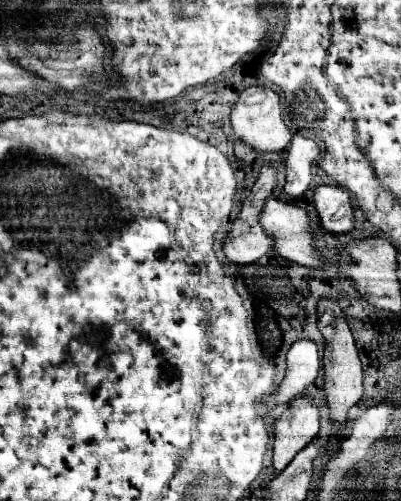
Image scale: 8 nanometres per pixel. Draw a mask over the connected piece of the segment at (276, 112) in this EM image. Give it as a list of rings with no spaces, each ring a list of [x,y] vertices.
[[[248,87],[248,89],[244,89],[240,93],[238,103],[232,109],[230,119],[232,119],[234,133],[244,143],[248,143],[250,147],[256,147],[256,149],[282,151],[292,139],[292,133],[290,133],[290,129],[286,127],[286,121],[284,121],[284,111],[282,111],[282,103],[280,103],[278,93],[272,91],[272,89],[266,89],[266,87]]]

